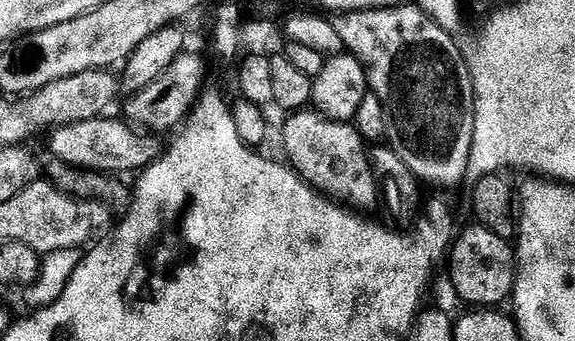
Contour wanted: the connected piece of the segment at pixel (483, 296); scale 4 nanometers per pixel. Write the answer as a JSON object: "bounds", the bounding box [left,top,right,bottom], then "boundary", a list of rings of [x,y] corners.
{"bounds":[449,223,517,310],"boundary":[[[472,223],[472,228],[467,228],[463,233],[454,237],[449,249],[449,260],[451,256],[451,284],[455,292],[464,300],[467,306],[478,306],[483,310],[491,310],[502,300],[510,301],[515,290],[515,273],[517,271],[517,252],[505,238],[497,238],[493,230],[483,227],[482,224]]]}

